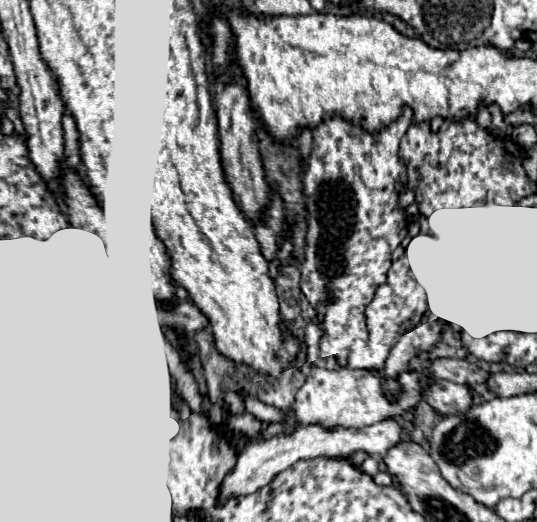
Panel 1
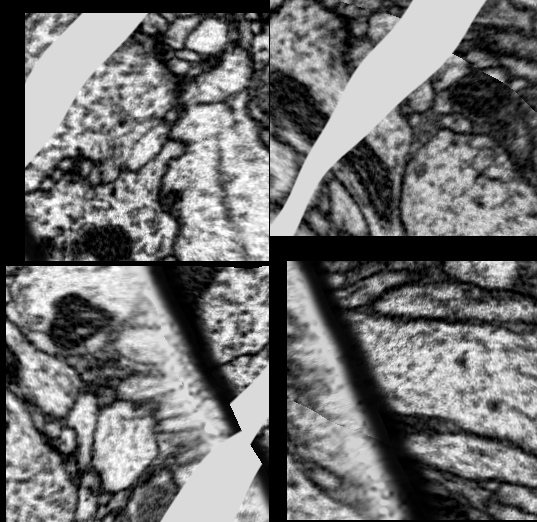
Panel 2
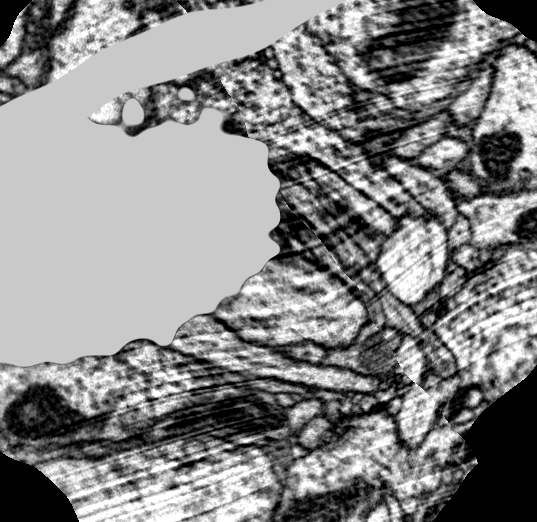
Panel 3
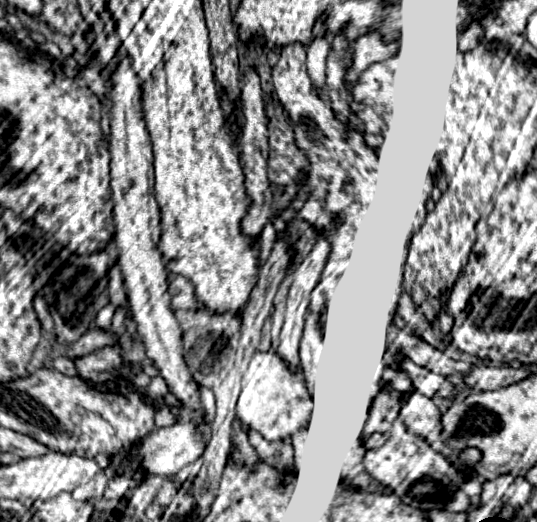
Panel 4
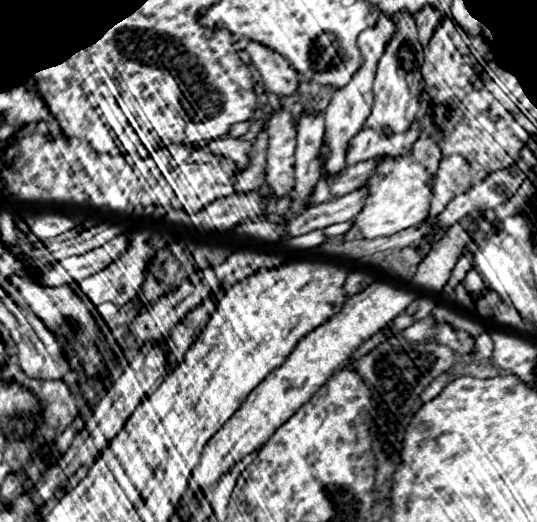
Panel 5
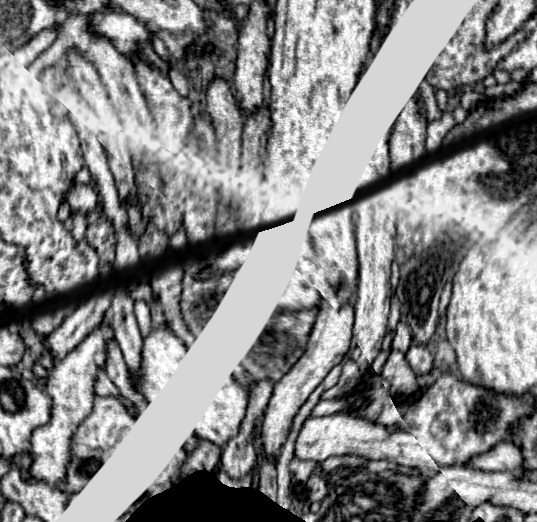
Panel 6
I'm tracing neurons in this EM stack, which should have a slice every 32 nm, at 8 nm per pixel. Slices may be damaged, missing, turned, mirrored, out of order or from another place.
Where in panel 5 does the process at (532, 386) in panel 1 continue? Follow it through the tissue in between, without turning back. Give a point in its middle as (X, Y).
(278, 76)

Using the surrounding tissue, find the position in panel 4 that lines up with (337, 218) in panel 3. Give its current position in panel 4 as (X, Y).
(277, 294)

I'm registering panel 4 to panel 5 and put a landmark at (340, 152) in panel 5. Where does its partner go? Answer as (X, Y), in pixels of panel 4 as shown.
(392, 394)

